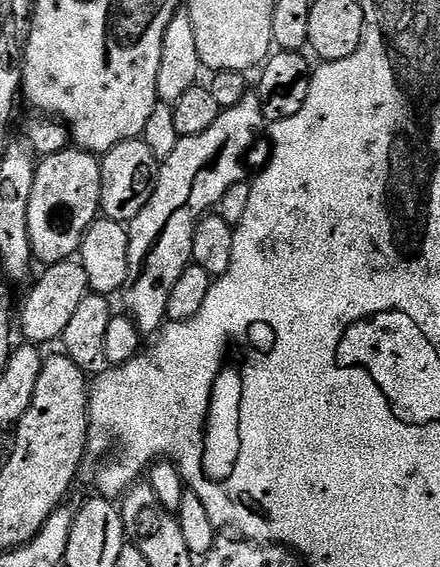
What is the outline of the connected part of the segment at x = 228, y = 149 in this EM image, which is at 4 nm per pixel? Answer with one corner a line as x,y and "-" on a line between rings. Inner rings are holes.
251,91
244,99
240,99
240,103
236,103
236,107
222,110
216,123
212,123
208,131
179,139
176,151
172,151
172,155
168,155
166,160
161,162
158,180
154,183
154,194
152,199
148,199
148,207
144,207
144,211
140,211
140,215
136,215
136,219
128,225
130,246
128,279
124,286
125,312
134,320
139,333
154,335
167,324
168,295
172,295
172,287
176,287
180,275
184,275
184,271
192,264
192,235
196,231
198,221
222,202
224,191
228,191
228,187
243,180
242,160
245,159
246,152
253,147
254,140
261,133
263,136
267,125
257,92

